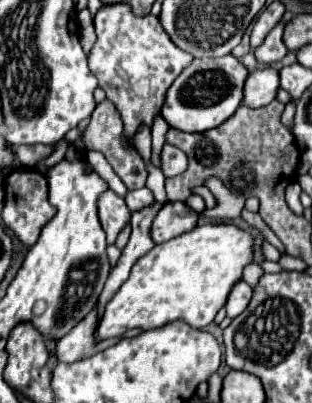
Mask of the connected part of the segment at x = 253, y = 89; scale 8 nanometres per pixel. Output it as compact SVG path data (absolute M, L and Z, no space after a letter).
M268 66L268 68L256 70L246 80L244 104L250 108L268 106L272 100L276 100L278 88L280 88L280 74L276 68Z

